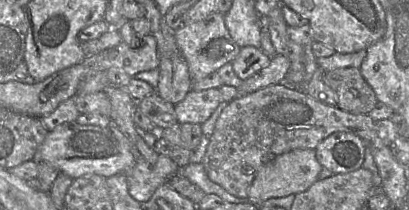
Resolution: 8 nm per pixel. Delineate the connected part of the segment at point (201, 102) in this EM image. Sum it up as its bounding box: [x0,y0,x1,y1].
[174,88,222,123]

